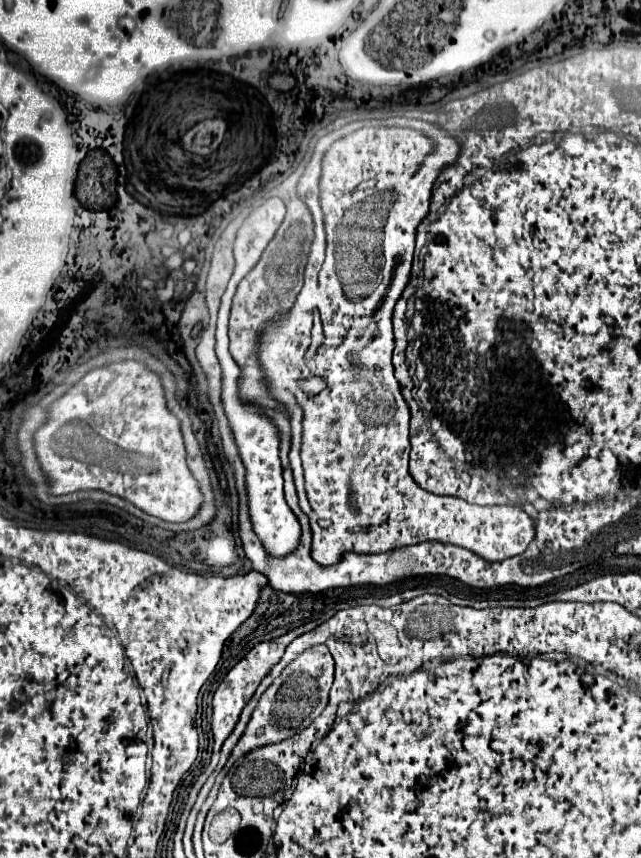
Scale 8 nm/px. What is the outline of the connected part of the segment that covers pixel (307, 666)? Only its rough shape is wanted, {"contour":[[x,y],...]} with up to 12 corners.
{"contour":[[299,655],[259,699],[231,761],[285,741],[327,707],[333,657]]}

